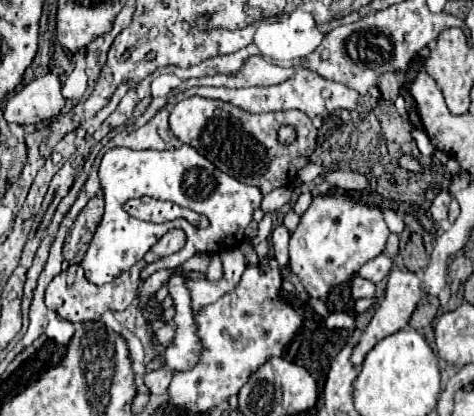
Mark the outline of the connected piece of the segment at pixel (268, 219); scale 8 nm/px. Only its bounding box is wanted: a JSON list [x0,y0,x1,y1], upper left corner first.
[250,213,274,245]

